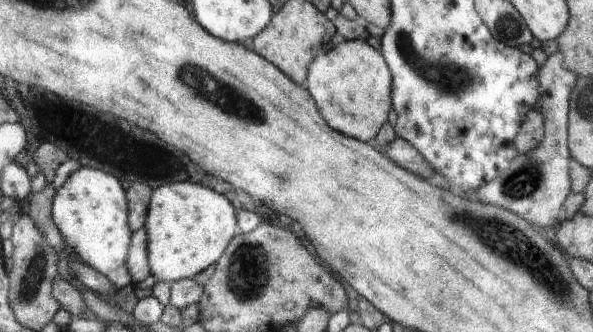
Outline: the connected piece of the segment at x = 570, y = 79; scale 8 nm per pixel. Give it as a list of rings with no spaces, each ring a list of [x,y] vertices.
[[[559,50],[550,54],[540,70],[541,108],[544,116],[544,139],[541,144],[527,154],[515,156],[509,168],[495,180],[478,188],[473,196],[485,204],[504,208],[523,217],[529,224],[541,228],[559,222],[559,210],[571,188],[569,178],[568,111],[571,110],[573,88],[577,83],[577,73],[564,65],[563,53]]]

